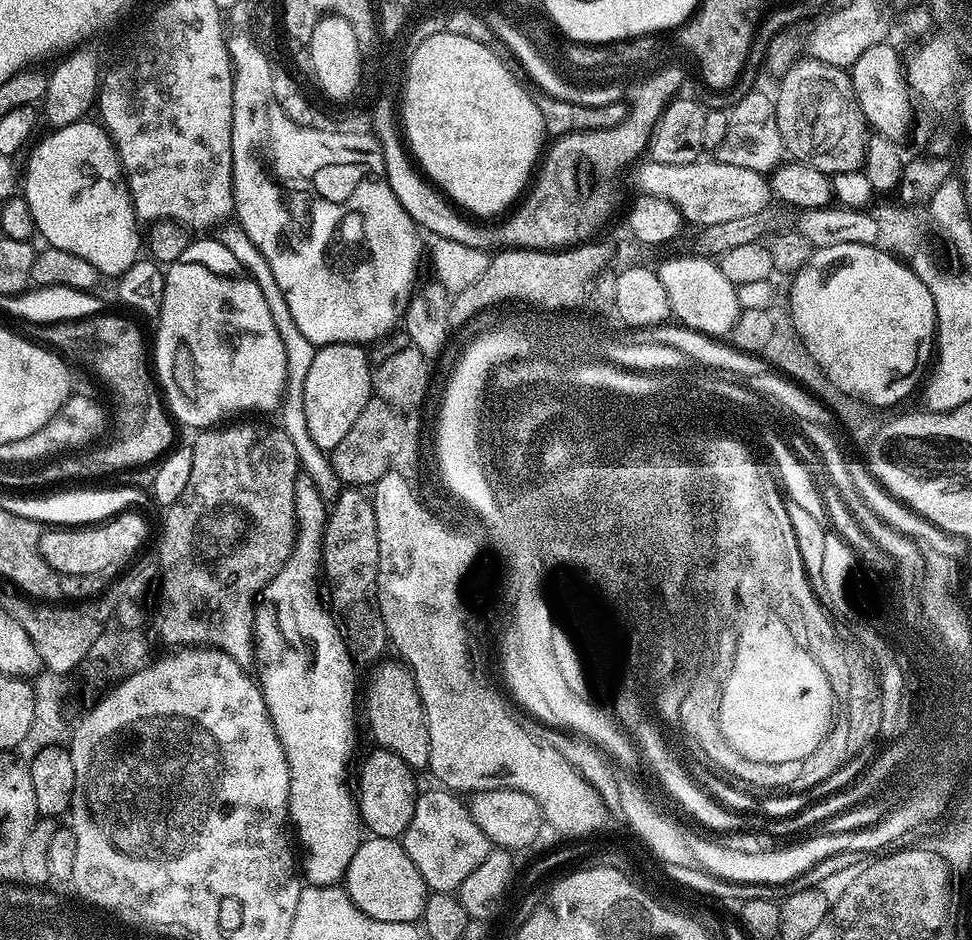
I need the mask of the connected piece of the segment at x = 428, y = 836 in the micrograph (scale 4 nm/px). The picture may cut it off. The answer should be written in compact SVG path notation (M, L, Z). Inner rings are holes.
M451 790L440 792L421 791L416 798L414 818L402 837L410 862L418 866L418 874L428 883L432 892L455 893L470 878L470 874L482 863L490 850L486 834L474 822L469 805Z

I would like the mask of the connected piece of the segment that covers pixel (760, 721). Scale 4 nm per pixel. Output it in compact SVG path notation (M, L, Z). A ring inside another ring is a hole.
M748 622L737 636L733 666L721 690L721 734L751 762L807 761L834 724L831 682L791 627L765 623Z

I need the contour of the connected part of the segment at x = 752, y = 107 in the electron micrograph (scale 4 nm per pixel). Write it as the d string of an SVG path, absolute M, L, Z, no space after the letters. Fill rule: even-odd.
M760 90L746 94L728 112L726 138L714 149L715 159L727 166L742 166L746 170L754 170L761 174L773 171L785 159L782 134L778 134L778 118L776 117L776 101Z

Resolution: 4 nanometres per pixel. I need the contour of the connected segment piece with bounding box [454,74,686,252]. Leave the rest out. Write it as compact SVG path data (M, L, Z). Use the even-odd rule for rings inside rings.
M665 74L662 78L652 79L629 107L628 117L618 126L555 137L551 141L552 149L550 144L543 153L535 177L536 185L534 180L515 211L508 214L513 216L505 215L499 221L501 224L496 225L496 222L477 222L461 214L454 228L454 234L460 234L460 243L485 250L535 248L537 252L563 250L589 243L595 237L592 235L611 218L616 208L616 175L627 164L633 165L647 153L650 134L662 110L666 110L669 102L681 91L679 88L684 88L685 84L679 74Z

